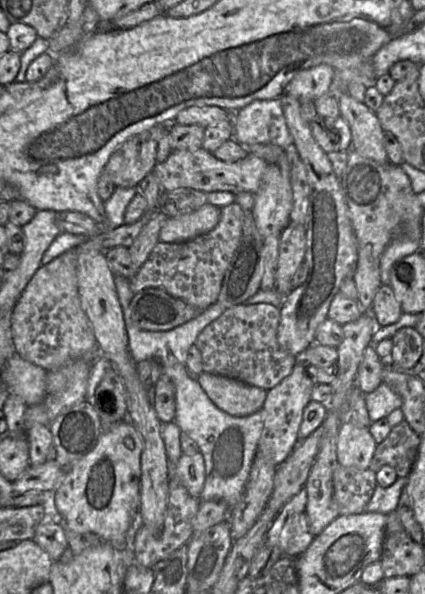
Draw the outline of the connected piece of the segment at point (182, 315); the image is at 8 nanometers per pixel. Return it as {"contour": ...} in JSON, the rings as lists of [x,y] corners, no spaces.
{"contour":[[[147,288],[130,303],[131,319],[142,330],[168,331],[197,317],[200,310],[162,288]]]}

